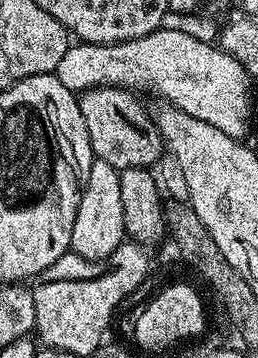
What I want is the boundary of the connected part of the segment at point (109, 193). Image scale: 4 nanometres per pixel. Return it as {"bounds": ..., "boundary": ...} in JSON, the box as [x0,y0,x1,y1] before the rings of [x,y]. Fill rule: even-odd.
{"bounds":[70,160,127,261],"boundary":[[[95,160],[82,186],[76,223],[72,223],[70,248],[89,261],[105,261],[127,240],[124,227],[124,207],[120,200],[120,171],[112,163]]]}

